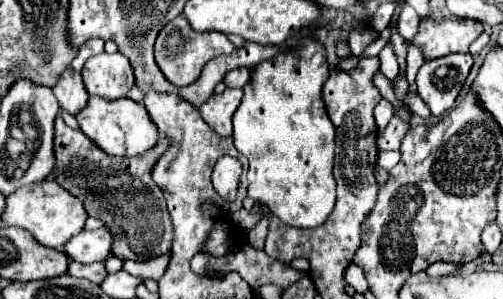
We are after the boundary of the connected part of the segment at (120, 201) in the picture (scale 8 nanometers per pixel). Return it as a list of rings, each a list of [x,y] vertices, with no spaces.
[[[56,116],[56,134],[54,134],[54,154],[56,154],[56,168],[54,168],[54,176],[56,182],[62,184],[68,192],[72,192],[74,196],[78,196],[88,212],[88,216],[100,218],[104,222],[104,226],[108,226],[114,232],[114,248],[112,254],[122,258],[122,260],[146,260],[146,258],[154,258],[154,256],[162,256],[164,252],[170,252],[170,244],[174,238],[174,226],[166,208],[166,200],[162,190],[158,188],[158,184],[152,180],[152,168],[156,166],[158,158],[162,156],[162,152],[166,152],[172,146],[172,140],[162,136],[158,140],[158,144],[154,148],[150,148],[150,152],[146,152],[146,156],[136,156],[134,160],[130,158],[122,158],[118,160],[116,156],[106,156],[106,152],[102,152],[88,136],[84,136],[80,130],[72,130],[64,124],[64,120],[60,116]]]

